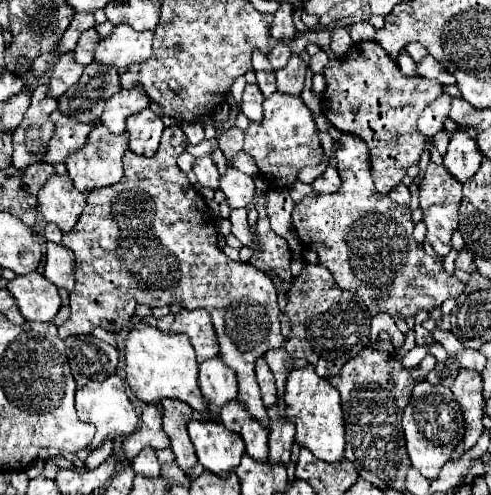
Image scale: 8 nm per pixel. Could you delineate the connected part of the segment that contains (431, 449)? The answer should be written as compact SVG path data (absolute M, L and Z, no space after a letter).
M427 381L417 383L411 401L403 411L403 431L407 441L407 453L411 457L413 467L423 477L437 479L441 467L449 461L453 449L461 443L461 433L463 433L461 407L453 401L449 387L431 385Z

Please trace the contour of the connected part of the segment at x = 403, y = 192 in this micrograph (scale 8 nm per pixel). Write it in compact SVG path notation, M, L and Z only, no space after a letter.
M397 185L391 193L389 193L389 197L393 199L393 201L397 201L399 205L409 205L409 201L411 201L411 193L409 193L409 189L407 189L407 185Z

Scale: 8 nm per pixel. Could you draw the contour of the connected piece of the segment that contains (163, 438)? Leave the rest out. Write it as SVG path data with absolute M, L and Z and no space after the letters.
M161 403L147 405L143 409L141 421L137 425L137 431L131 433L123 441L123 451L125 451L125 457L127 459L133 459L145 447L153 447L153 449L165 449L165 447L169 447L171 441L169 441L167 433L163 431L161 419L163 419Z

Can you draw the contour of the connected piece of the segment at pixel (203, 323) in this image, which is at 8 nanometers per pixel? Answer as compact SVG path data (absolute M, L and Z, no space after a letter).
M181 309L175 315L175 321L171 325L171 333L189 335L199 363L219 357L219 343L215 337L215 329L213 329L211 317L205 309L193 309L193 311Z

